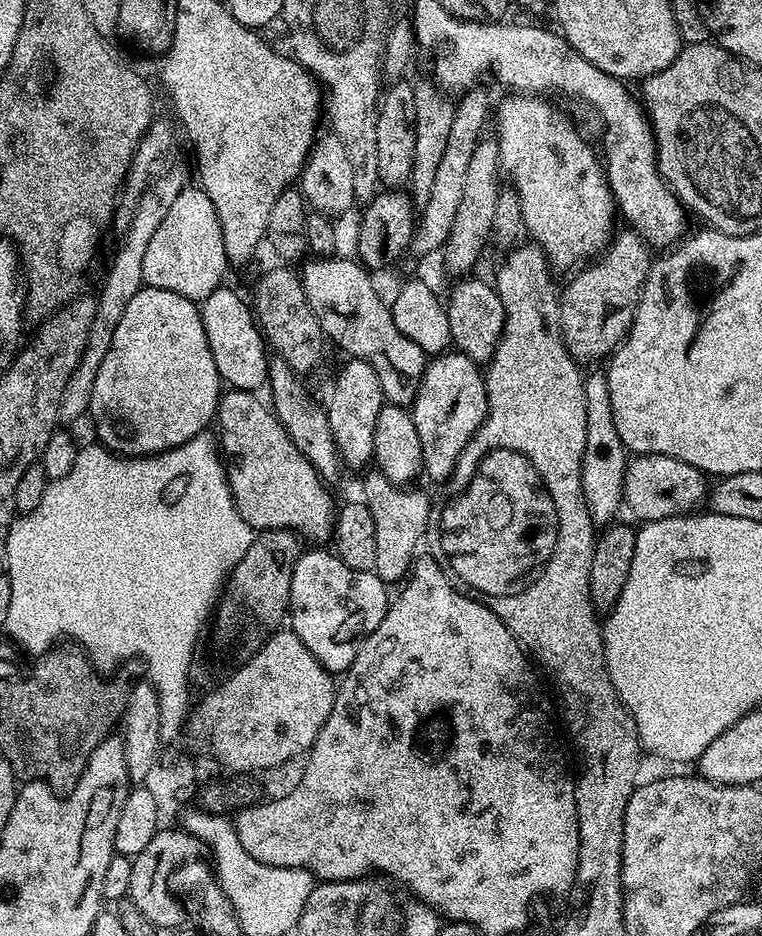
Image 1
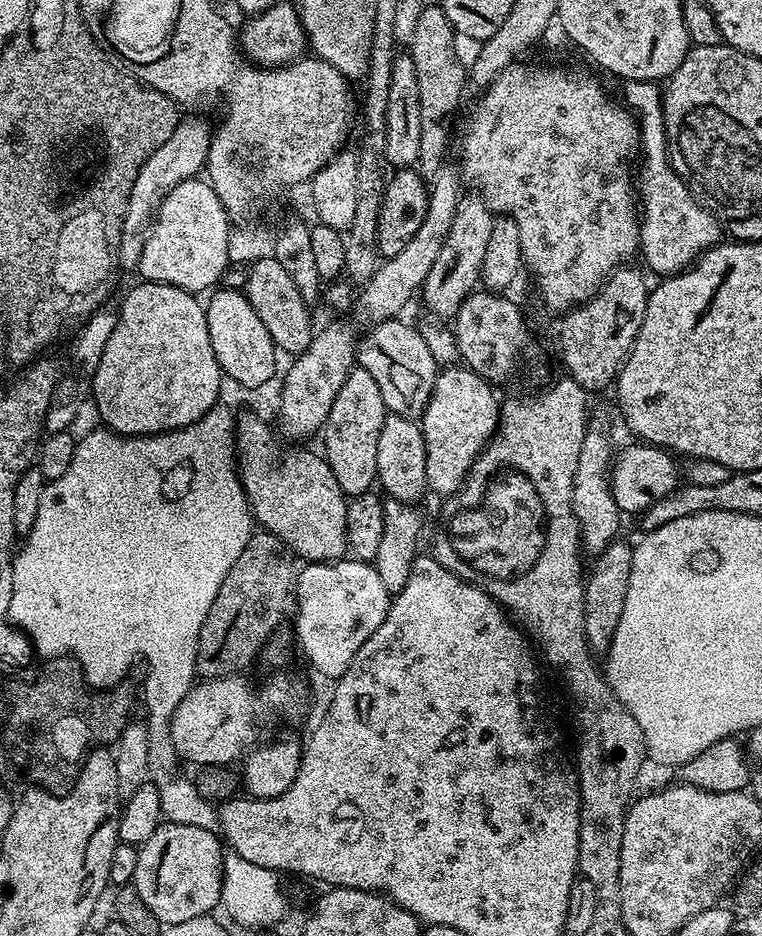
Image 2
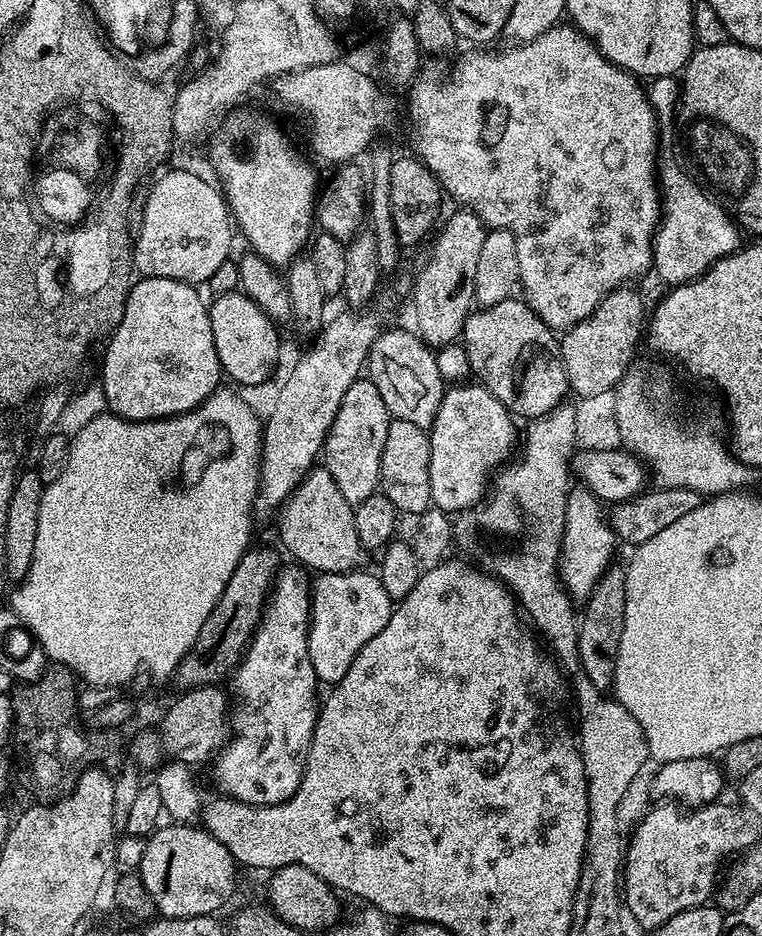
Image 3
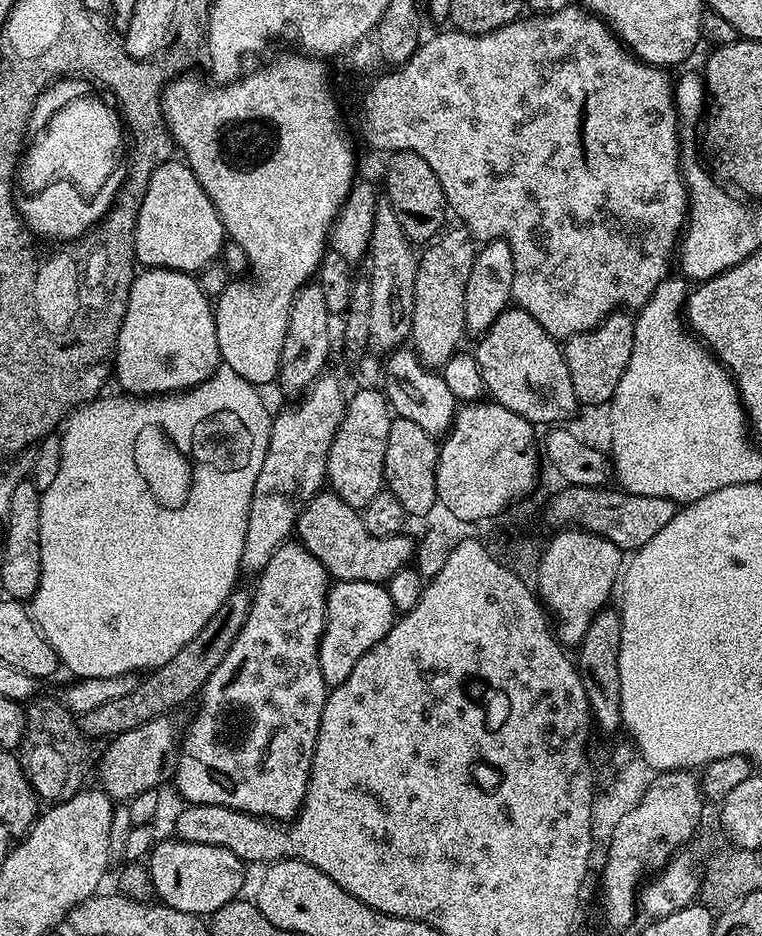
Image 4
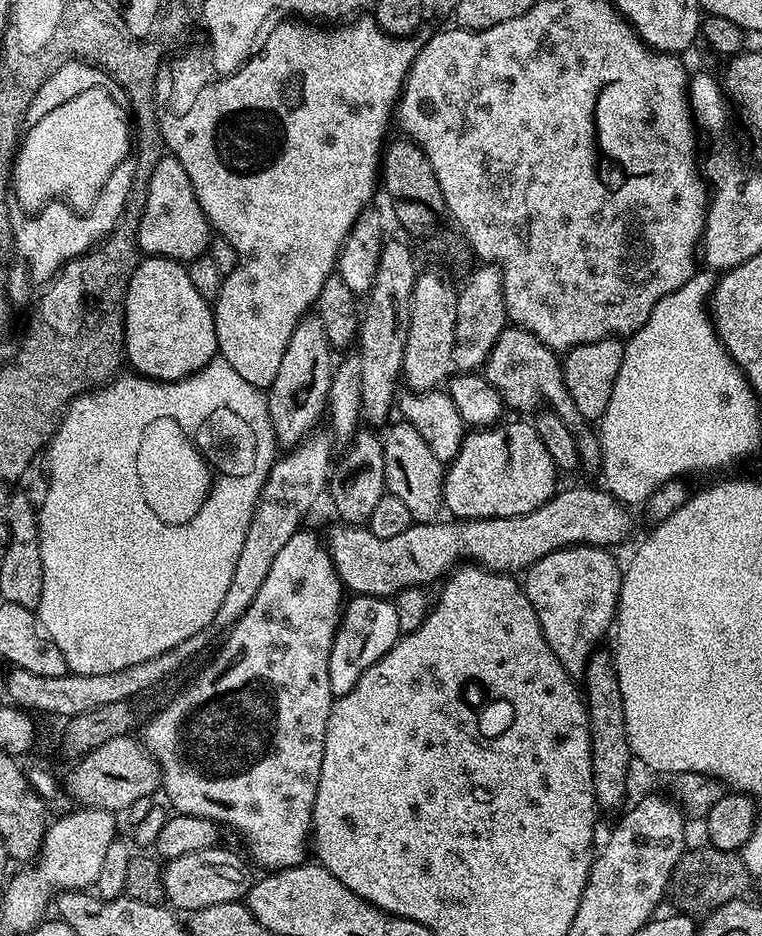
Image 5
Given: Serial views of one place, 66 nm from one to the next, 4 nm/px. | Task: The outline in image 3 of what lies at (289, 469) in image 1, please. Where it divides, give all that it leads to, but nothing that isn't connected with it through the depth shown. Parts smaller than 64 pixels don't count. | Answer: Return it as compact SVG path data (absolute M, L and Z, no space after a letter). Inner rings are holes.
M323 466L313 467L304 481L292 491L292 496L279 513L280 540L284 543L283 551L293 556L297 565L316 574L326 572L350 572L361 567L366 556L362 542L358 542L358 530L354 530L354 505L342 498L342 490L330 478L328 469Z

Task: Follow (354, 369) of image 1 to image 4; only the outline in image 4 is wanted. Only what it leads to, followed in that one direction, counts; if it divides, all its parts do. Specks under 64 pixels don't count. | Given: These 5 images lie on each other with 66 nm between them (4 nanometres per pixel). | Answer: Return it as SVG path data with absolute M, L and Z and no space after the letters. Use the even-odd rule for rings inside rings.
M379 387L360 388L353 396L351 393L347 397L344 417L338 426L338 434L334 434L334 442L330 446L326 484L334 494L338 494L338 498L342 498L342 502L346 502L352 508L363 510L374 498L374 494L385 491L386 438L390 438L390 426L393 419L393 413L388 407L388 400Z

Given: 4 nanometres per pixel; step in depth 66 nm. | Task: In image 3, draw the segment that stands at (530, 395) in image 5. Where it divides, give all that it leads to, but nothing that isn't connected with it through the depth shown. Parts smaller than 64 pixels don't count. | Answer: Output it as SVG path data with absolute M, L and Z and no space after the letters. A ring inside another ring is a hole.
M511 296L492 307L470 312L461 332L460 342L464 345L475 379L517 417L524 416L526 420L533 420L544 416L559 407L563 403L562 398L569 393L568 375L565 374L564 360L561 358L560 343L555 331L548 328L519 297Z

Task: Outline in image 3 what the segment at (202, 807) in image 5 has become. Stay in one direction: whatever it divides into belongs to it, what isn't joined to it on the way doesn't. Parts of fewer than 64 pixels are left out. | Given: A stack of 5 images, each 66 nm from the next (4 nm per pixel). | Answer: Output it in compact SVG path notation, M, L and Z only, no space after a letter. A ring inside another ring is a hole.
M300 566L281 567L276 573L276 583L272 586L272 591L264 605L264 616L257 626L256 632L252 635L252 641L248 644L248 650L240 658L236 665L236 671L230 677L232 692L230 688L230 735L223 748L216 753L211 761L212 780L216 783L216 788L225 797L233 800L241 800L244 804L281 804L286 802L294 794L294 790L300 788L304 767L308 761L308 751L312 741L312 732L316 728L316 714L318 711L318 696L316 700L316 688L318 681L314 674L314 666L310 662L310 650L308 649L308 624L312 620L312 586L310 576L303 567Z

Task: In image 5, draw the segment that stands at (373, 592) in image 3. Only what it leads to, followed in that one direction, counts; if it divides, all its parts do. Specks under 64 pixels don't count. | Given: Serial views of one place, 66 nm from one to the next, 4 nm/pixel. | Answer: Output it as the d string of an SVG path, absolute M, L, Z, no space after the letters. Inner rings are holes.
M353 595L343 605L340 613L340 624L336 627L334 644L330 646L330 690L333 697L339 698L350 694L374 662L385 656L396 645L402 633L398 626L396 605L391 599L383 596Z

